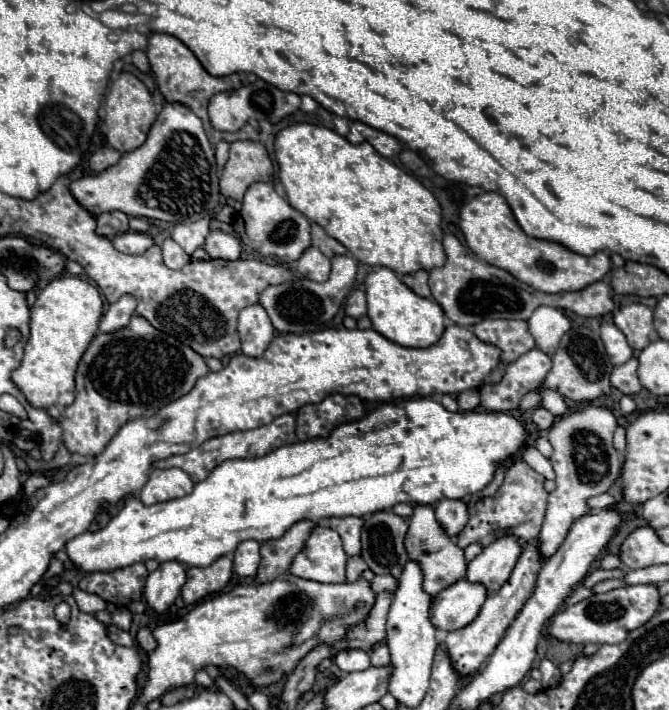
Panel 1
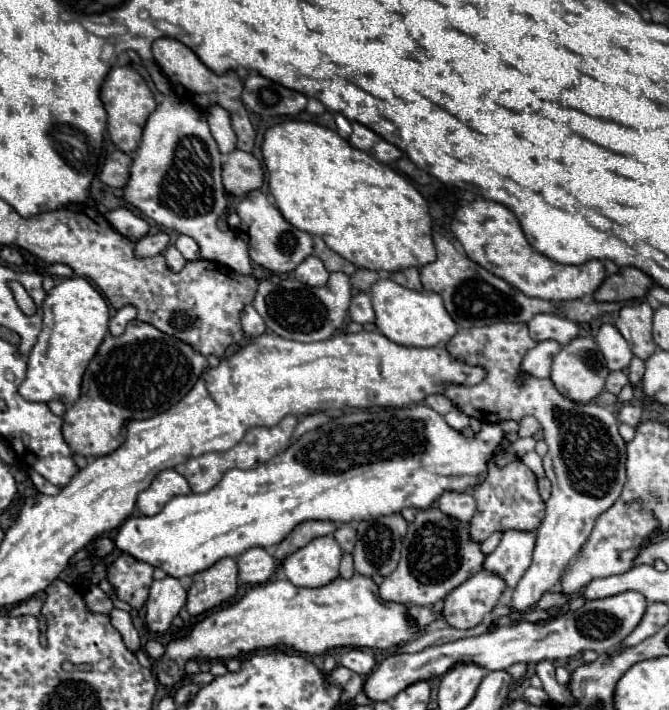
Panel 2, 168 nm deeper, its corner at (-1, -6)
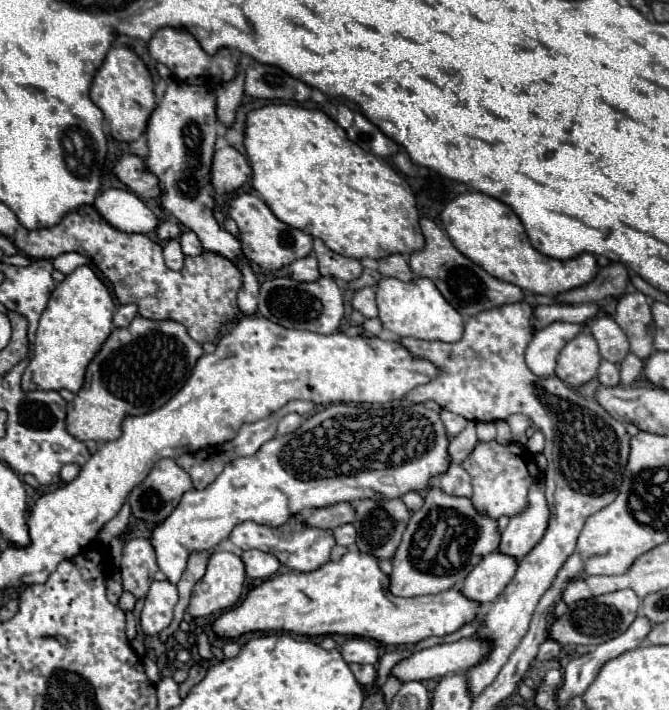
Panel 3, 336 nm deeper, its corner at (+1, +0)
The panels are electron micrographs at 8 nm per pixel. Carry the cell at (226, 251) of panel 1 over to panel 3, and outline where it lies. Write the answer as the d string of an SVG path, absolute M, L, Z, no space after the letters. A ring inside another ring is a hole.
M171 81L163 99L153 109L147 121L147 157L145 169L159 177L161 195L157 203L161 209L169 211L183 227L191 229L205 251L219 253L233 263L243 257L241 241L219 227L213 217L213 185L211 185L211 163L215 153L215 93L205 87L187 85L181 81Z

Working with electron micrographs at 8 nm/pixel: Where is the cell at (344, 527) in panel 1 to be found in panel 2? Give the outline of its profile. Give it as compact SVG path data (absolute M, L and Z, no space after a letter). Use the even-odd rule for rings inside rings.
M339 525L337 531L333 533L333 537L337 539L339 547L345 553L351 553L353 551L353 545L355 545L355 529L351 525Z

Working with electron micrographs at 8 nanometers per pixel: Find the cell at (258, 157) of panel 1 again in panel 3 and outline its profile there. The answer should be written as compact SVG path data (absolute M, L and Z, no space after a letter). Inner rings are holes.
M223 147L217 149L213 155L211 175L213 175L211 183L215 193L225 195L237 191L243 183L247 183L253 171L245 155L241 155L235 147Z

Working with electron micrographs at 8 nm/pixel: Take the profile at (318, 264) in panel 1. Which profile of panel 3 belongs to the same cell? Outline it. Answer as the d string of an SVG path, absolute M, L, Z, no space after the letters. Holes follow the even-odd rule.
M315 253L303 257L303 259L297 259L289 265L289 275L295 279L295 281L317 281L321 277L319 269L317 269L317 257Z

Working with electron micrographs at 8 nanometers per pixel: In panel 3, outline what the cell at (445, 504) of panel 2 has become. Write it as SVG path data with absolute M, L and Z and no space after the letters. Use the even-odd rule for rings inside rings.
M451 467L447 473L443 473L439 477L439 487L447 493L447 495L455 495L455 497L471 497L471 479L465 473L465 469L459 467Z

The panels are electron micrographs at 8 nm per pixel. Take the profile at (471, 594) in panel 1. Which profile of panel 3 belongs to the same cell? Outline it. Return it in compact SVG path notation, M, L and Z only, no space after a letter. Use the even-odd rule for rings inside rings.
M489 553L489 557L483 557L481 563L465 577L461 593L477 603L491 603L495 601L507 583L513 579L517 571L517 561L503 553Z

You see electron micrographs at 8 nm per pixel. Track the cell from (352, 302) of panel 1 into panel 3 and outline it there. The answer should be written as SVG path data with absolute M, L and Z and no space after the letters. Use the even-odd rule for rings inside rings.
M363 287L353 295L351 301L353 309L363 313L365 317L377 317L377 305L375 305L375 291L371 287Z

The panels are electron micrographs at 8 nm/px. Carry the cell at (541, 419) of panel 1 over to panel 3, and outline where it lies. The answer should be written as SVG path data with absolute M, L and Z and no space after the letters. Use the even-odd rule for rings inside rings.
M513 415L507 417L507 423L513 431L513 441L525 445L527 443L527 427L529 427L529 419L525 415Z

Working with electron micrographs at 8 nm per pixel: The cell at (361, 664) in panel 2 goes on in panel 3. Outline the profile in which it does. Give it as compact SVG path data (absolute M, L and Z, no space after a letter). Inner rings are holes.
M349 639L343 645L341 655L347 663L373 663L375 665L379 659L377 647L365 639Z

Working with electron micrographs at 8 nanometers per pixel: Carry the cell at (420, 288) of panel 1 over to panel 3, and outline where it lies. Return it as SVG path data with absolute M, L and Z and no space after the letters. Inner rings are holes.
M399 253L379 259L379 273L385 275L385 277L397 277L401 281L411 281L413 279L413 271L407 263L407 257L403 257Z

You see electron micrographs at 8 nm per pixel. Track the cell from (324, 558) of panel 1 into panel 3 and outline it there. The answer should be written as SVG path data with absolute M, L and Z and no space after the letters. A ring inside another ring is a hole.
M291 517L291 521L285 527L275 527L275 529L267 527L267 525L257 525L257 523L245 521L245 523L241 523L241 525L237 525L233 529L229 539L237 547L241 547L243 551L247 551L247 549L261 549L265 553L273 553L285 567L289 567L293 571L303 571L303 573L309 573L309 571L315 571L315 569L323 567L329 561L331 547L335 545L331 529L327 529L327 531L321 529L319 531L315 527L305 527L303 523L299 523L293 517Z

